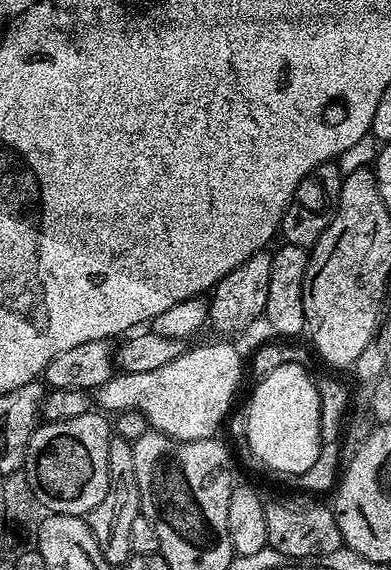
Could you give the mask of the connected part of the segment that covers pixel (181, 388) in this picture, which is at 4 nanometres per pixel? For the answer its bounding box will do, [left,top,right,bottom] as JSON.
[97,341,245,439]

